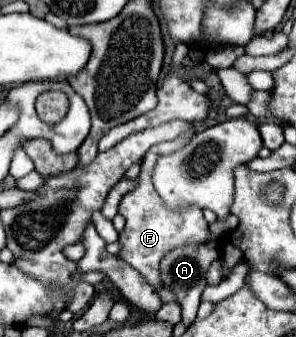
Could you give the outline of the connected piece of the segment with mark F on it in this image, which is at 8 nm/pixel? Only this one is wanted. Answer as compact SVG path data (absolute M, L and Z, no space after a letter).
M187 132L183 136L179 136L173 142L161 142L157 146L153 146L145 156L143 156L143 164L141 164L141 174L139 174L139 186L125 194L121 204L119 204L119 214L125 216L127 224L123 228L123 232L119 234L119 258L125 260L127 264L131 264L135 270L139 270L143 274L143 278L157 290L159 298L163 304L167 302L177 302L173 290L167 290L167 286L163 286L161 278L159 278L159 264L163 260L163 256L167 256L171 250L179 248L179 246L187 246L187 244L205 244L207 242L207 222L203 218L203 212L197 208L189 208L183 212L173 212L169 210L163 200L157 196L153 184L151 184L151 174L153 174L153 166L157 162L159 156L175 152L179 148L183 148L189 138L193 136L193 132Z

